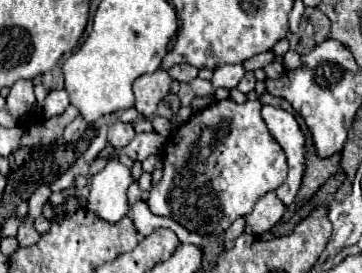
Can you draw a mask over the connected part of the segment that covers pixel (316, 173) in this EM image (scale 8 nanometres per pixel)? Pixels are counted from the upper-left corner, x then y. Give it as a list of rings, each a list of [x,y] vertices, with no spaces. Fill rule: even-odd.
[[[306,144],[306,174],[302,178],[302,186],[300,186],[300,192],[298,192],[298,200],[288,208],[286,212],[286,220],[294,214],[294,210],[306,202],[332,174],[336,174],[340,166],[340,154],[334,154],[330,158],[318,158],[316,152],[314,152],[314,146],[312,144]]]

